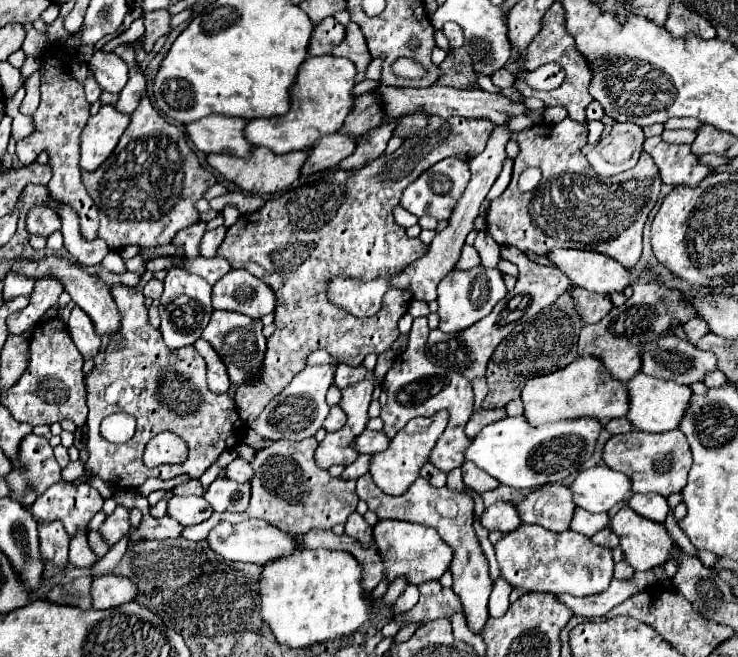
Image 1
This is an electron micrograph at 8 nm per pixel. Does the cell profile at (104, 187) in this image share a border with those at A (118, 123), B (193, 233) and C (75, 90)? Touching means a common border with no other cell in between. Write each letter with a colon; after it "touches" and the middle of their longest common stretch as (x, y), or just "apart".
A: touches (113, 149)
B: touches (183, 228)
C: touches (93, 202)

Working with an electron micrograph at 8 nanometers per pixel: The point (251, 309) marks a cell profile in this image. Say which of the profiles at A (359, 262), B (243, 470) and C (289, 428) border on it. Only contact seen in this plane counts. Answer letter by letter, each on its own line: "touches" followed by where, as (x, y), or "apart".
A: touches (261, 280)
B: apart
C: apart

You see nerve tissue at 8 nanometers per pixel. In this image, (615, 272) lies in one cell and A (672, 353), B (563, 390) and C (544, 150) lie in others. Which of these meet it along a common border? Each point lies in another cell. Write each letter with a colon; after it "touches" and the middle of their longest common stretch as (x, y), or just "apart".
A: apart
B: apart
C: touches (591, 250)

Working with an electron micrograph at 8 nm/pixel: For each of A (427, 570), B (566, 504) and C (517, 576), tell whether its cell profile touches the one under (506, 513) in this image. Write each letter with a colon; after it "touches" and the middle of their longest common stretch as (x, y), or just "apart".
A: apart
B: touches (519, 513)
C: touches (512, 529)

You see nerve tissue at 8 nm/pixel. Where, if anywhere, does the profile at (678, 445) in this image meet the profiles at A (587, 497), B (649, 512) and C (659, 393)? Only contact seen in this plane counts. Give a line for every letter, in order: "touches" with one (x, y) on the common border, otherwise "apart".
A: touches (622, 473)
B: touches (651, 493)
C: touches (654, 432)

